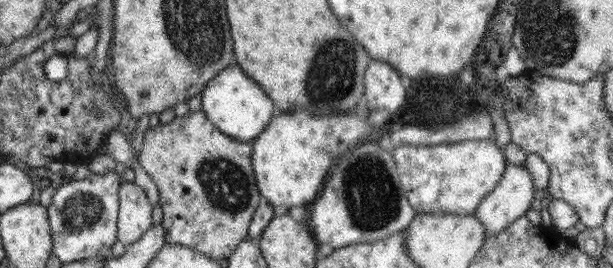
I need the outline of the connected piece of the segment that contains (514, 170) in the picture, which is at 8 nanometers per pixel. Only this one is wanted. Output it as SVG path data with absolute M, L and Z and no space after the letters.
M507 162L502 179L474 213L486 229L486 237L507 229L516 219L526 216L536 192L534 179L526 166Z

